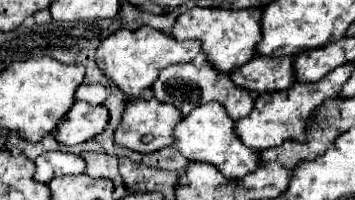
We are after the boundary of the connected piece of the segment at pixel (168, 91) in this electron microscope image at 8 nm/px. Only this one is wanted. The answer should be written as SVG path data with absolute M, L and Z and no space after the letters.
M200 52L200 54L196 56L196 60L192 60L192 62L188 62L188 64L176 64L176 66L164 68L164 70L160 72L156 84L152 86L152 90L154 90L154 96L156 96L160 102L166 102L166 104L176 106L176 108L182 112L182 116L186 116L186 114L188 114L190 110L194 110L196 106L202 106L202 104L214 100L214 102L220 102L220 104L226 108L226 112L228 112L228 116L232 116L232 120L240 120L240 118L248 116L248 112L252 112L252 104L254 104L252 94L246 92L244 88L238 88L238 86L230 80L228 74L216 72L216 70L208 64L204 52Z

